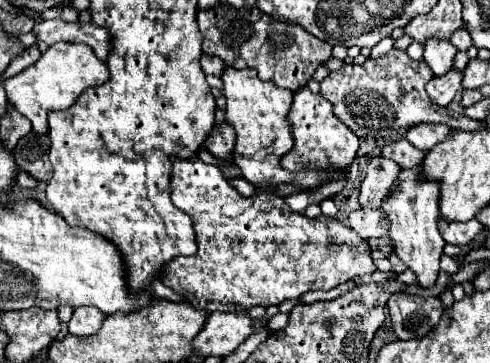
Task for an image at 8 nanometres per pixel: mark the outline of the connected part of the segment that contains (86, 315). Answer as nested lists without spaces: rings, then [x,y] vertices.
[[[80,307],[74,309],[72,319],[68,321],[68,331],[72,335],[92,335],[102,327],[102,321],[104,321],[104,313],[100,313],[98,309]]]

